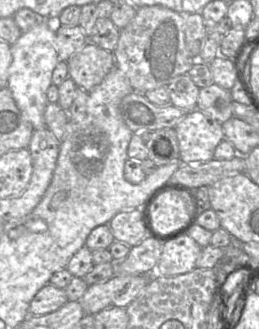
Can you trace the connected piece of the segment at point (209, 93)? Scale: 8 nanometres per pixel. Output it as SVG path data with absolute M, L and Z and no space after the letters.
M213 83L199 90L197 109L224 123L233 117L233 103L230 90Z

